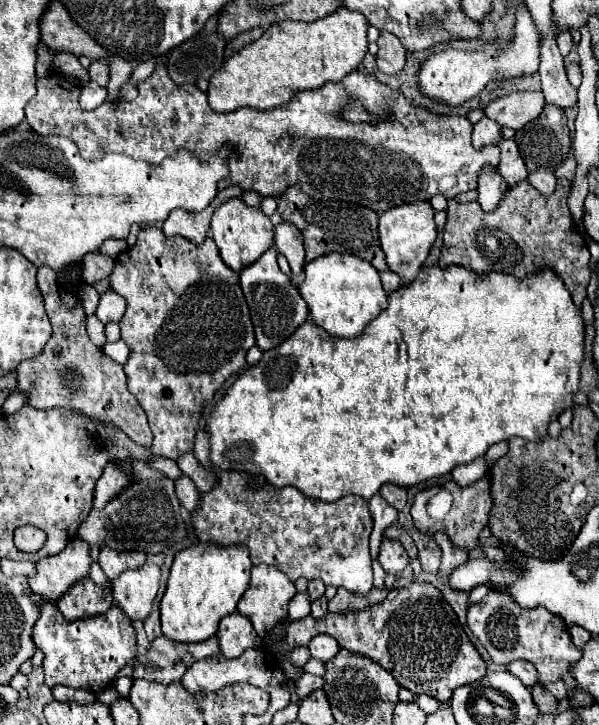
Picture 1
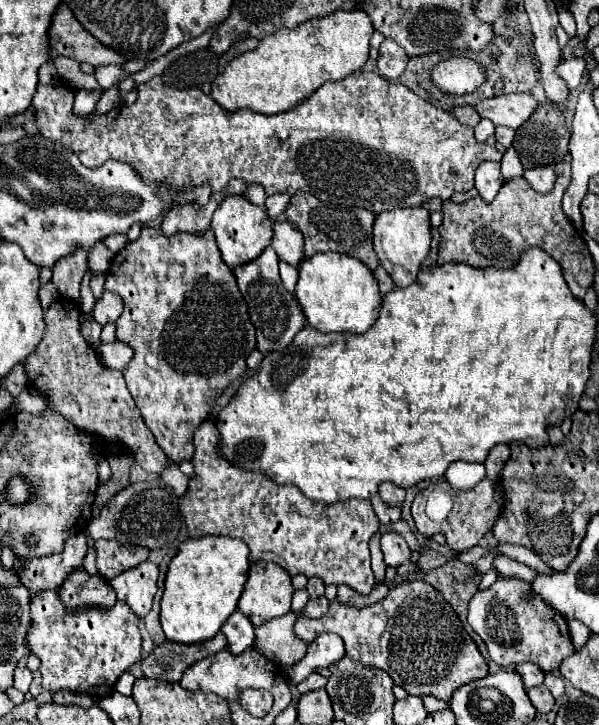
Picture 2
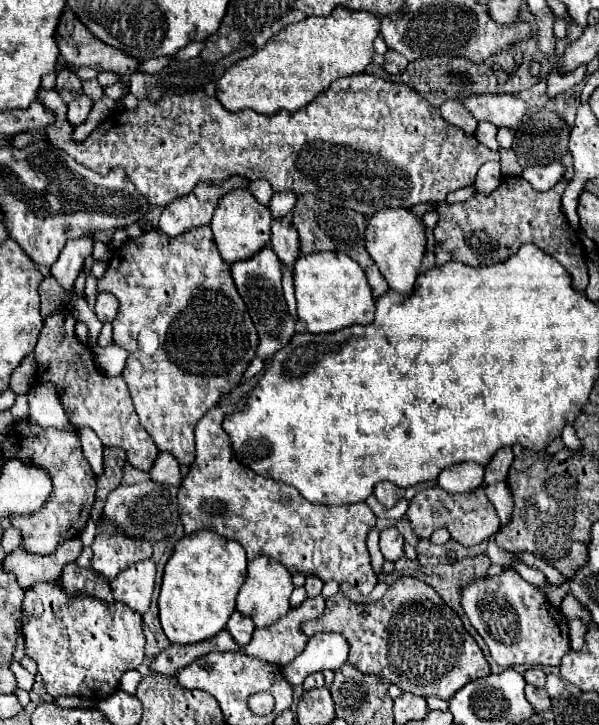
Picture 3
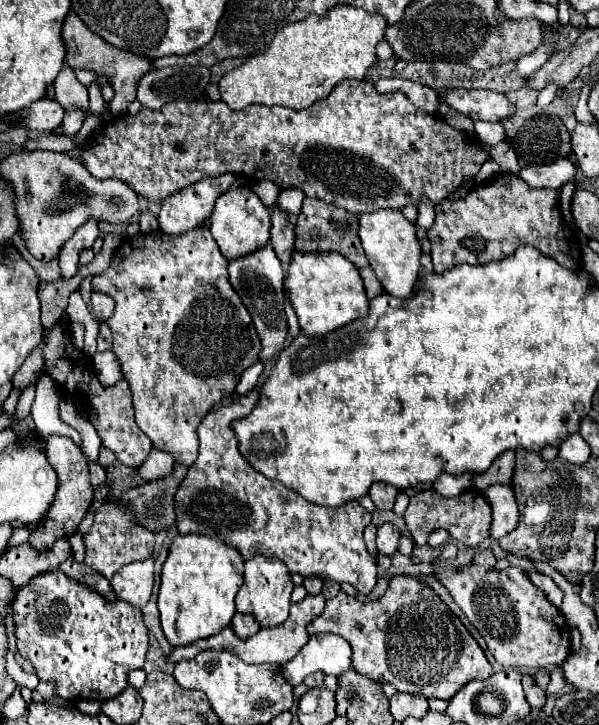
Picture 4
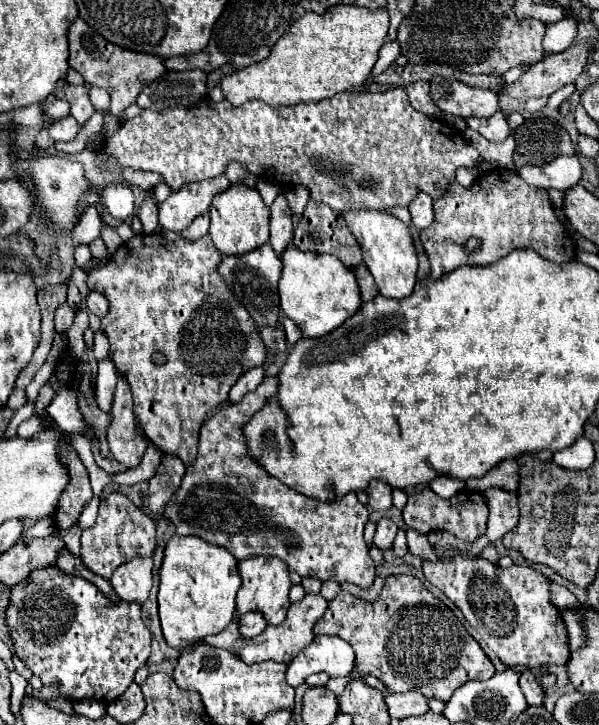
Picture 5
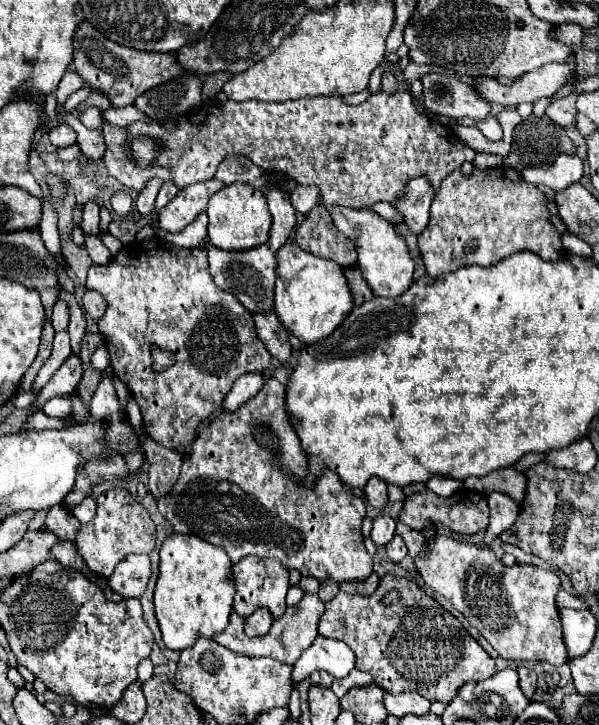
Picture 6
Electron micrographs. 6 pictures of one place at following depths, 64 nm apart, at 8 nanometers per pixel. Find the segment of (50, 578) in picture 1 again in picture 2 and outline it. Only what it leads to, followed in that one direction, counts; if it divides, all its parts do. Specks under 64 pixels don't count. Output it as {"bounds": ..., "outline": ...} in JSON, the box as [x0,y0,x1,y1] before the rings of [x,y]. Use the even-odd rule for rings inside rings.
{"bounds":[18,534,88,592],"outline":[[[76,534],[66,540],[64,550],[60,554],[44,556],[44,558],[32,558],[26,560],[26,568],[18,572],[22,584],[32,592],[44,592],[44,590],[58,590],[60,584],[78,568],[82,568],[84,556],[88,552],[86,536]]]}

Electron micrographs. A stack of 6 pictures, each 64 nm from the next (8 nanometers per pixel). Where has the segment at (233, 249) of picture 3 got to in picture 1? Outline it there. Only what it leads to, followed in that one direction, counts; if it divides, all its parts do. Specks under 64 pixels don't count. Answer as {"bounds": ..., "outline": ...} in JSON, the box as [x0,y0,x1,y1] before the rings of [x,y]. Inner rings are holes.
{"bounds":[212,198,274,272],"outline":[[[232,198],[216,208],[212,216],[212,238],[226,266],[230,266],[234,272],[240,272],[248,264],[256,262],[262,252],[274,244],[274,226],[260,208],[250,208],[242,202],[242,198]]]}

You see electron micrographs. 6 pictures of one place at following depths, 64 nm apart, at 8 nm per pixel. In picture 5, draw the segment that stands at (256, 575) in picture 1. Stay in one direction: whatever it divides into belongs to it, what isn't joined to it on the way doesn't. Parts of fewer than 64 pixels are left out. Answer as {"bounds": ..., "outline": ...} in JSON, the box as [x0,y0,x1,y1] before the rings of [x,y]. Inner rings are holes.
{"bounds":[236,556,290,626],"outline":[[[252,556],[246,558],[238,564],[240,576],[242,576],[242,586],[238,590],[236,596],[236,612],[238,614],[246,614],[246,612],[260,612],[264,616],[264,620],[270,626],[278,626],[280,622],[284,622],[286,612],[290,608],[290,578],[288,578],[288,566],[282,560],[276,558],[266,558],[266,556]]]}

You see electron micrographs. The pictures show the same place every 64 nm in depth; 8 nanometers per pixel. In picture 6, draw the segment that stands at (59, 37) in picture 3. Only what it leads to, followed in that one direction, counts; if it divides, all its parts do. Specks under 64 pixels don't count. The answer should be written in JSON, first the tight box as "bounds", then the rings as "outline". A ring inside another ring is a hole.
{"bounds":[72,20,184,108],"outline":[[[86,20],[78,26],[76,36],[74,36],[74,60],[72,60],[72,64],[74,64],[74,70],[82,76],[82,80],[90,88],[102,90],[108,94],[112,108],[122,108],[122,106],[134,104],[134,100],[142,92],[184,74],[184,70],[178,66],[178,62],[174,60],[172,54],[152,54],[152,52],[140,52],[134,48],[120,46],[116,42],[106,40]],[[116,60],[122,60],[122,62],[116,66]]]}

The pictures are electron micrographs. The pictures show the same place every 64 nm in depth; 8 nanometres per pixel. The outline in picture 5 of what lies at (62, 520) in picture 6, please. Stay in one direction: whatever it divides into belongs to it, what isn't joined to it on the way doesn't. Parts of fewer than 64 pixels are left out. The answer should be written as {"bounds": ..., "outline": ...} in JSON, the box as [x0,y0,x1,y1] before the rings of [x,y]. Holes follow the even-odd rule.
{"bounds":[60,524,82,558],"outline":[[[74,524],[74,526],[70,528],[70,532],[66,530],[66,532],[60,534],[60,538],[66,542],[66,548],[68,548],[74,556],[78,556],[78,558],[80,558],[80,532],[82,532],[82,528],[80,528],[78,524]]]}

